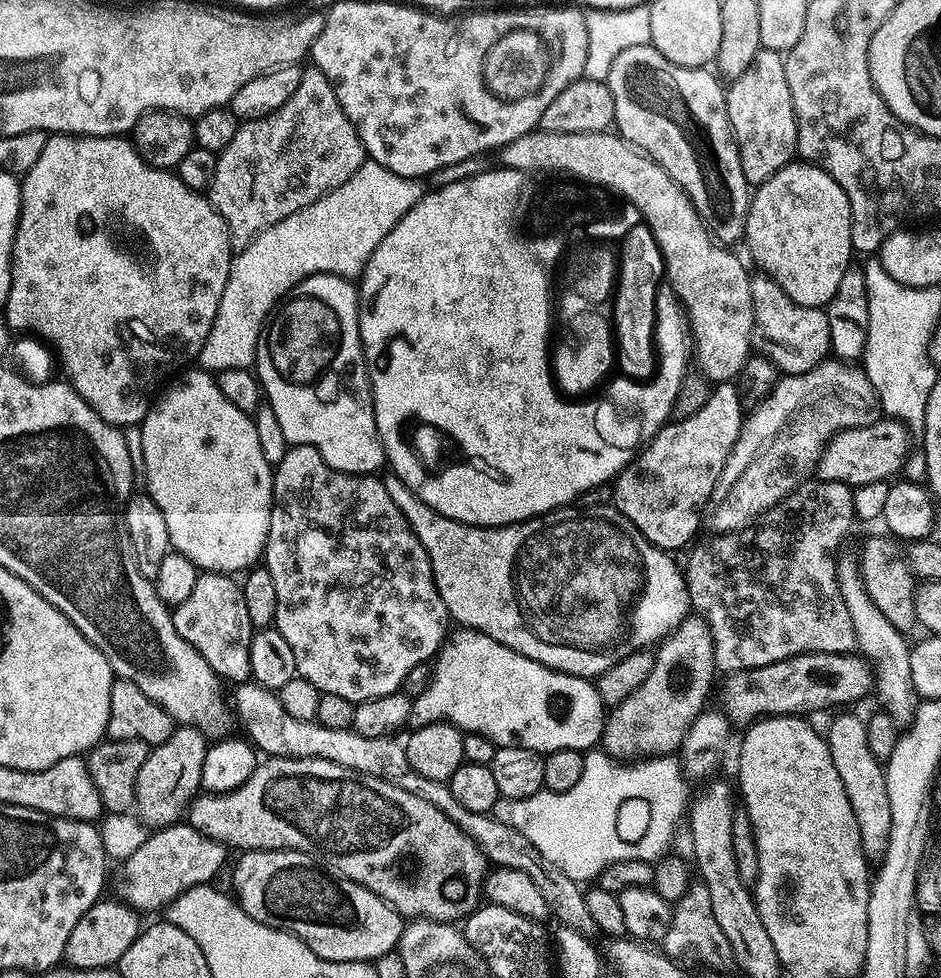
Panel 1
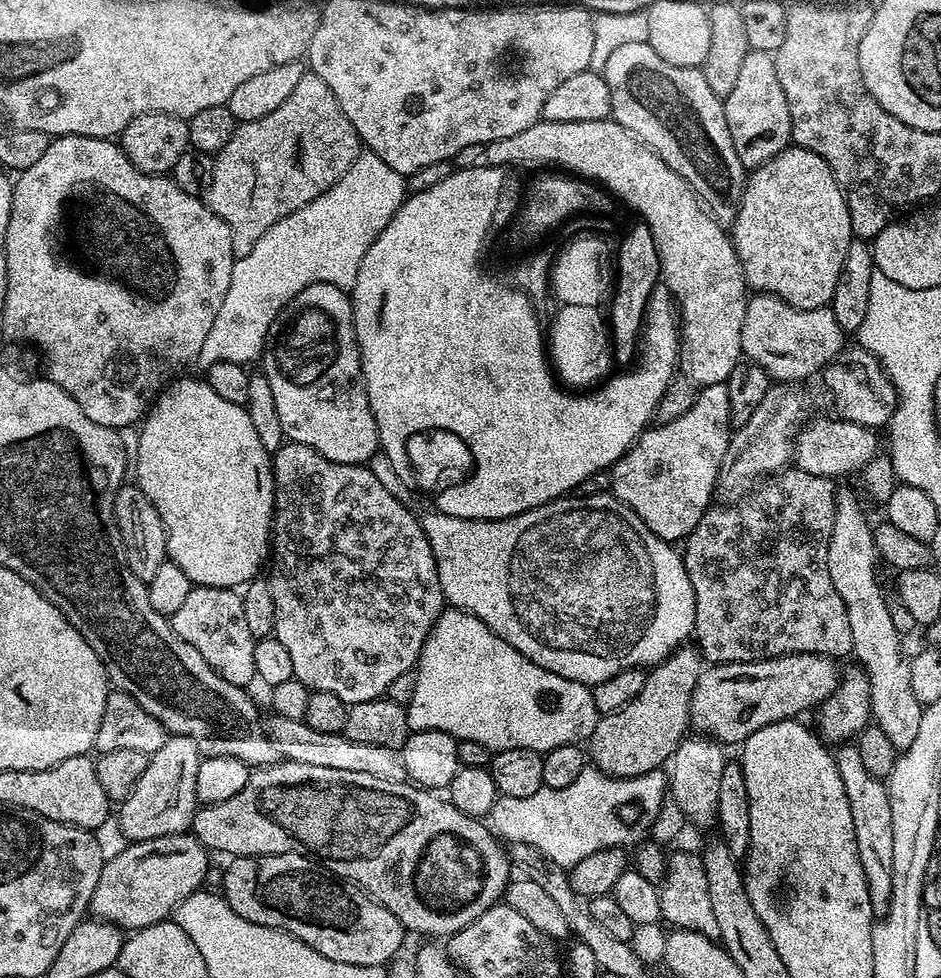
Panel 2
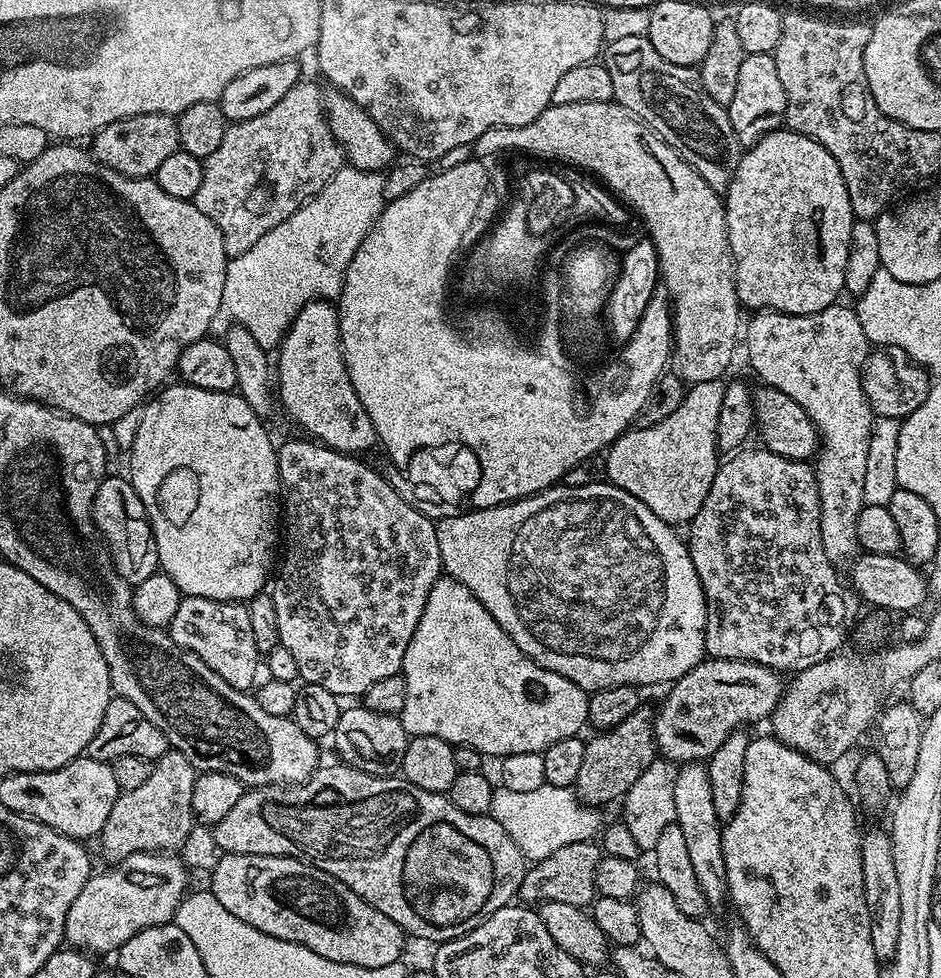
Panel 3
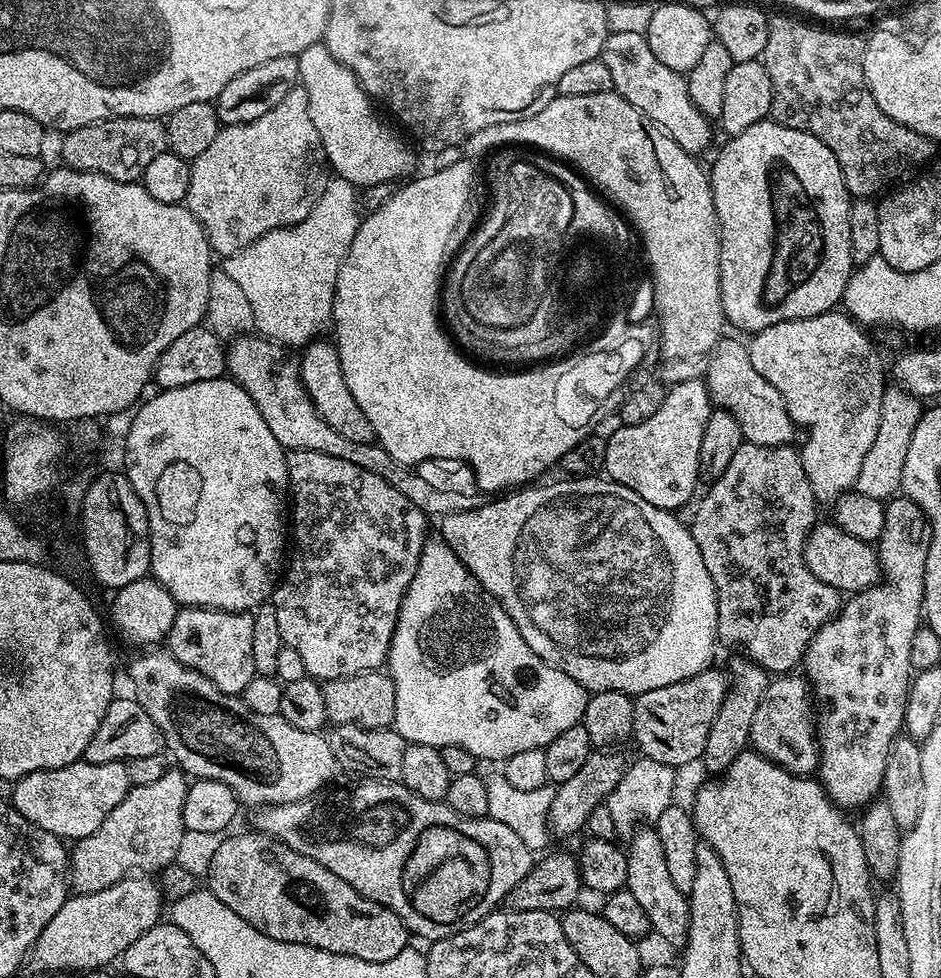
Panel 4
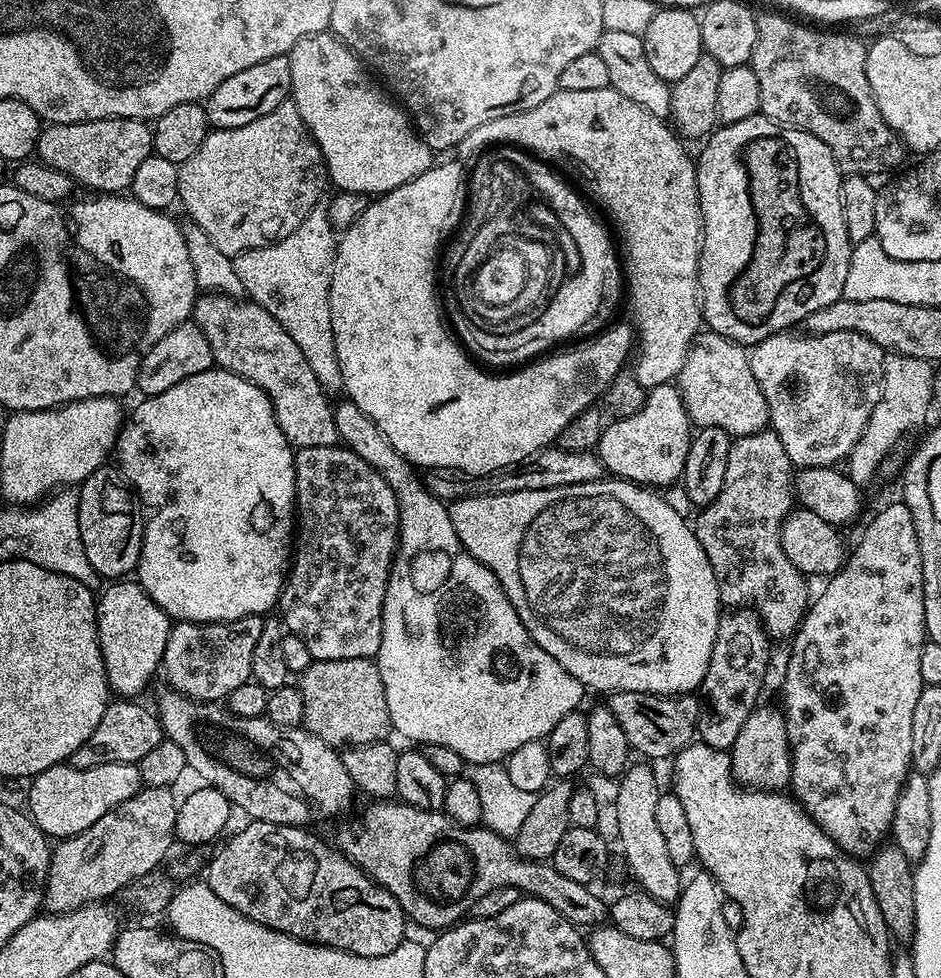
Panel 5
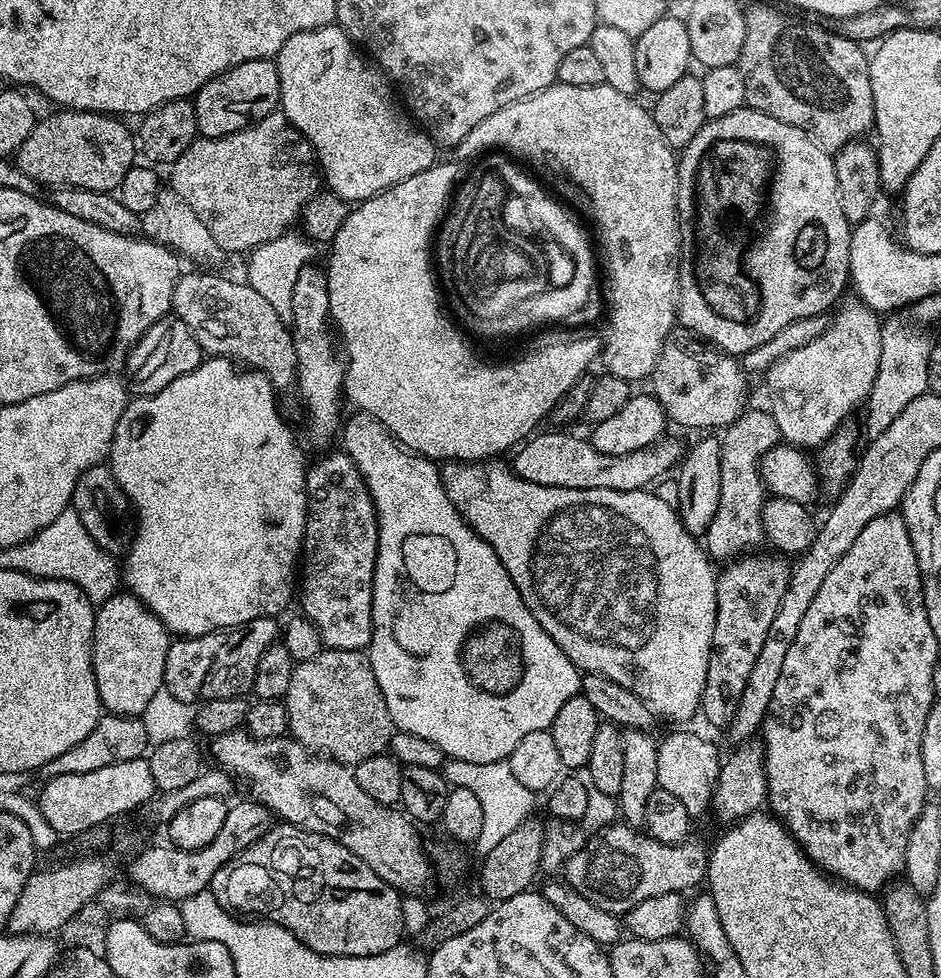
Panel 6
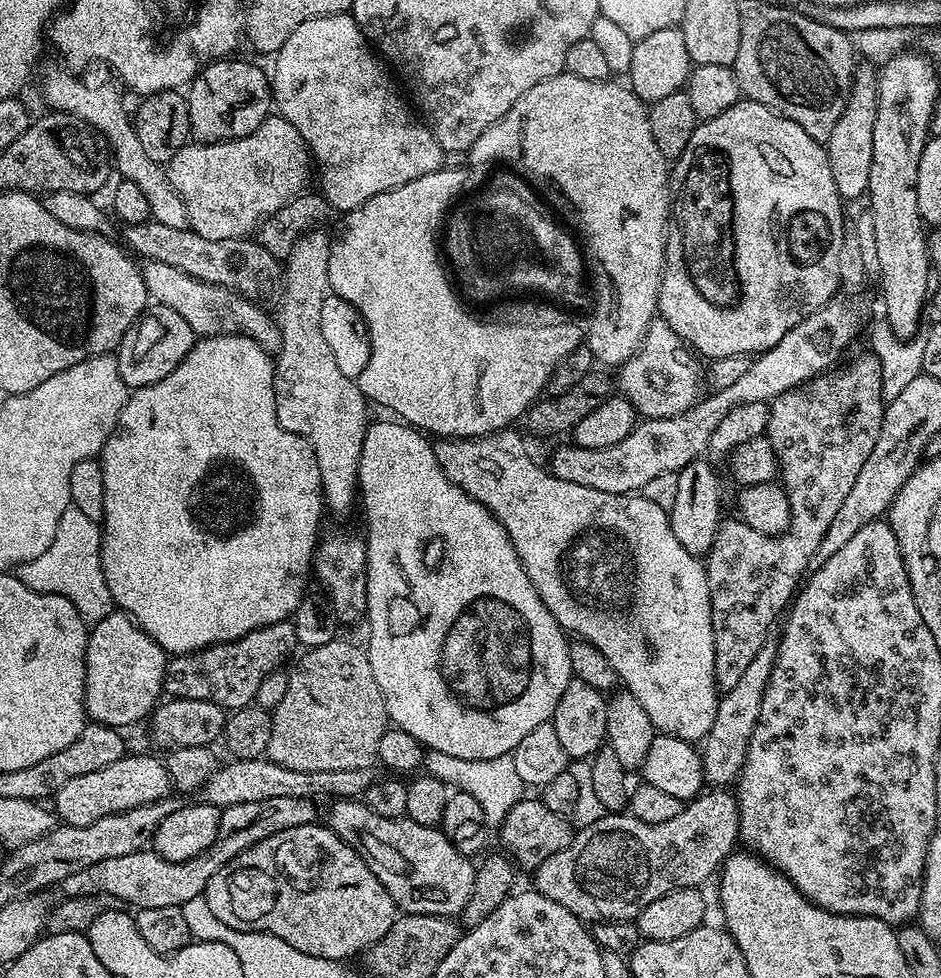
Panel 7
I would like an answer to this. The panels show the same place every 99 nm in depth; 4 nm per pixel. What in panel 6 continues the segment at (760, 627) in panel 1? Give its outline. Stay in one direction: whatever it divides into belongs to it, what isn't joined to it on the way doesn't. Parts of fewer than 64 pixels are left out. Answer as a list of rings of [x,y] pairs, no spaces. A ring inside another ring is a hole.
[[[751,408],[741,412],[740,417],[723,429],[719,437],[722,450],[722,494],[718,497],[714,522],[710,522],[708,531],[702,537],[709,557],[716,562],[743,557],[759,549],[756,548],[759,544],[765,543],[762,506],[766,489],[760,476],[760,460],[775,444],[781,443],[781,439],[778,422],[774,422],[771,411]]]

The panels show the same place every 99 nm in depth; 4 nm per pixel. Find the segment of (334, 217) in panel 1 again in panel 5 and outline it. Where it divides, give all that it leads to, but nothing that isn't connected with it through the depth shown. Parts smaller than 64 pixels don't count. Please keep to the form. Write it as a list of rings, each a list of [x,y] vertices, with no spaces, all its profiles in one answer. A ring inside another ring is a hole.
[[[317,206],[306,214],[302,226],[298,226],[294,234],[264,248],[246,250],[232,261],[238,278],[242,278],[247,299],[269,311],[294,338],[328,394],[344,392],[330,318],[330,278],[334,274],[337,243],[338,232],[331,224],[328,208]]]

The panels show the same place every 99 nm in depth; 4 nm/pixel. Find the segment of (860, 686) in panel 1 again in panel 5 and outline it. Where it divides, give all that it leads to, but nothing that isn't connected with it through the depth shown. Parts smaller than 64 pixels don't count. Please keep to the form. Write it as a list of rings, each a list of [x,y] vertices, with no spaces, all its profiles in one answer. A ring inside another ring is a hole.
[[[614,692],[607,697],[606,706],[621,723],[629,749],[633,753],[641,752],[644,755],[641,757],[652,762],[675,757],[687,744],[693,743],[702,711],[701,701],[692,694],[651,696],[645,692]]]

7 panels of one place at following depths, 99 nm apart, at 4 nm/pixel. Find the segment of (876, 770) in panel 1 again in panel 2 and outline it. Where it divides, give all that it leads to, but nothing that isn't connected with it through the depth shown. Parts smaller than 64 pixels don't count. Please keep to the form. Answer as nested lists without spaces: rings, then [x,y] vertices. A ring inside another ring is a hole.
[[[848,742],[837,747],[834,755],[842,786],[846,786],[850,818],[853,819],[855,842],[858,845],[858,858],[861,859],[870,892],[871,908],[873,913],[883,914],[888,911],[889,900],[893,894],[894,868],[894,826],[887,785],[884,780],[874,778],[874,774],[866,770],[862,763],[862,754],[858,754],[855,743]]]

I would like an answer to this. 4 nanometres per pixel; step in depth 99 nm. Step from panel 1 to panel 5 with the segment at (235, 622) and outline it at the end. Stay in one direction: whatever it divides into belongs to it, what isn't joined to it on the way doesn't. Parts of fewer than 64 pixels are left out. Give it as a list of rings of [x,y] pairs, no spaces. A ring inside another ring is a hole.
[[[247,616],[217,624],[195,624],[185,620],[173,623],[166,638],[162,665],[162,676],[168,679],[167,687],[192,700],[223,701],[230,690],[238,690],[238,686],[252,679],[250,662],[264,621],[264,616]]]

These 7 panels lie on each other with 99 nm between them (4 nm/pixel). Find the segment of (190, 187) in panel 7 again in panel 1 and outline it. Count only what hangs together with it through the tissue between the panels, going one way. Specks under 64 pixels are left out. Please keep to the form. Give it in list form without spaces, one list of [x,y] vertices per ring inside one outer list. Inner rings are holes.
[[[308,66],[301,71],[298,90],[294,90],[285,104],[278,106],[274,114],[266,114],[266,118],[243,121],[230,146],[219,152],[216,158],[218,170],[214,172],[210,199],[216,213],[226,222],[233,249],[239,250],[245,248],[262,230],[274,226],[274,222],[290,218],[290,214],[302,210],[302,206],[310,206],[310,202],[324,196],[332,188],[342,186],[342,182],[346,182],[346,178],[350,178],[365,159],[362,142],[350,118],[346,118],[342,110],[334,94],[334,86],[330,86],[322,70]]]

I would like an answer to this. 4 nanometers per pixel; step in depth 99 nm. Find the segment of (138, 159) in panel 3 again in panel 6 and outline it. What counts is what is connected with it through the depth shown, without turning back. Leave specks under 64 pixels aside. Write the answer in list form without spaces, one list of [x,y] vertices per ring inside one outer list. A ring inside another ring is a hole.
[[[56,110],[53,116],[37,119],[34,130],[30,130],[30,138],[22,142],[16,151],[14,163],[24,174],[36,180],[40,186],[67,186],[69,188],[85,188],[99,192],[115,193],[120,187],[122,178],[126,178],[126,170],[130,170],[138,160],[138,140],[124,124],[123,119],[112,114],[99,112],[74,112]]]

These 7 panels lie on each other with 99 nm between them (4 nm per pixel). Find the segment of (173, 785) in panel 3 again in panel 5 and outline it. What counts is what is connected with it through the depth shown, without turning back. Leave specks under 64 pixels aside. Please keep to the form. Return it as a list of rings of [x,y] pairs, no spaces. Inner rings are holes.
[[[141,787],[134,798],[126,798],[122,806],[114,806],[110,814],[102,814],[90,830],[63,837],[52,849],[43,907],[55,914],[104,902],[136,879],[159,869],[176,835],[178,800],[172,794],[172,788]]]

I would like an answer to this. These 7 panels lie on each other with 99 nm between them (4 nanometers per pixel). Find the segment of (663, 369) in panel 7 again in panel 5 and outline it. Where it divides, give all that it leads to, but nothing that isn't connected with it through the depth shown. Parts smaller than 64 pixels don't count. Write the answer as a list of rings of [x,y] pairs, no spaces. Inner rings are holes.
[[[711,330],[696,333],[692,349],[678,377],[680,397],[693,425],[701,428],[721,428],[735,438],[763,432],[769,427],[768,406],[754,370],[750,370],[749,353],[745,345],[727,340]]]

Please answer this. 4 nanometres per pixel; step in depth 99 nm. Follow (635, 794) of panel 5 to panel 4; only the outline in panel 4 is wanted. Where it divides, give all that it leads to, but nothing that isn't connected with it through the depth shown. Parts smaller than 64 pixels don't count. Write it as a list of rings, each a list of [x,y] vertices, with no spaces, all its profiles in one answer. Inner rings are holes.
[[[640,826],[632,832],[627,841],[626,851],[626,878],[628,883],[626,891],[634,894],[634,898],[641,904],[642,910],[646,910],[646,918],[650,918],[650,926],[655,935],[660,935],[668,944],[683,945],[688,938],[688,897],[674,881],[666,867],[666,857],[662,851],[662,842],[658,842],[658,834],[655,827]]]

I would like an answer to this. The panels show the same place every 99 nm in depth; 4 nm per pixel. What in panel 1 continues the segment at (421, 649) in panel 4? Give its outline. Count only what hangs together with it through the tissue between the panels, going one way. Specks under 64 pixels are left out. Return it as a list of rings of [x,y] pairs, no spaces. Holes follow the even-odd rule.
[[[456,630],[440,649],[434,660],[433,681],[425,692],[413,699],[408,724],[421,728],[441,721],[452,724],[461,732],[473,732],[490,738],[497,748],[522,746],[547,754],[554,750],[592,750],[601,743],[604,735],[606,705],[598,694],[595,683],[583,676],[571,676],[542,666],[506,646],[494,642],[481,632]]]

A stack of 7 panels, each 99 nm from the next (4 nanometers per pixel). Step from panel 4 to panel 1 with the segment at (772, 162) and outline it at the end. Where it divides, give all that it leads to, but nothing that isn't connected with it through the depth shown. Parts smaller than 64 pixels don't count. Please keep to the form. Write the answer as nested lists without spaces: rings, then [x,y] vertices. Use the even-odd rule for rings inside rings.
[[[793,162],[751,193],[743,239],[748,240],[748,248],[760,267],[757,269],[778,282],[778,286],[786,290],[794,303],[807,308],[824,308],[830,298],[834,298],[834,290],[838,290],[842,274],[846,274],[853,263],[851,225],[850,202],[842,186],[838,186],[838,182],[834,182],[834,178],[830,178],[830,174],[821,170],[817,164]]]

